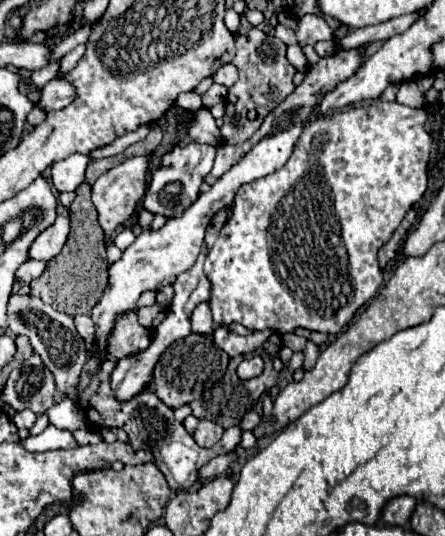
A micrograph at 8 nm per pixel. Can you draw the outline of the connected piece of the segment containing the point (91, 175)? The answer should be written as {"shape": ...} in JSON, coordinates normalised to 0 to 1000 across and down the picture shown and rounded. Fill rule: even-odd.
{"shape":[[[346,235],[337,243],[337,250],[288,272],[274,287],[265,291],[247,291],[247,295],[225,295],[225,299],[207,299],[193,313],[193,336],[171,351],[171,369],[157,384],[157,410],[162,410],[162,429],[153,440],[148,459],[139,463],[139,470],[117,481],[103,493],[103,504],[90,519],[67,526],[67,549],[94,556],[103,567],[112,567],[117,575],[148,582],[157,590],[171,586],[202,586],[202,575],[220,563],[220,552],[229,552],[229,537],[238,537],[238,507],[243,507],[243,485],[238,485],[238,459],[234,459],[234,433],[216,410],[216,388],[202,373],[202,351],[216,340],[220,328],[229,328],[234,321],[243,321],[247,313],[274,306],[288,295],[301,291],[319,291],[319,287],[342,287],[346,276],[360,269],[364,261],[364,239]]]}

